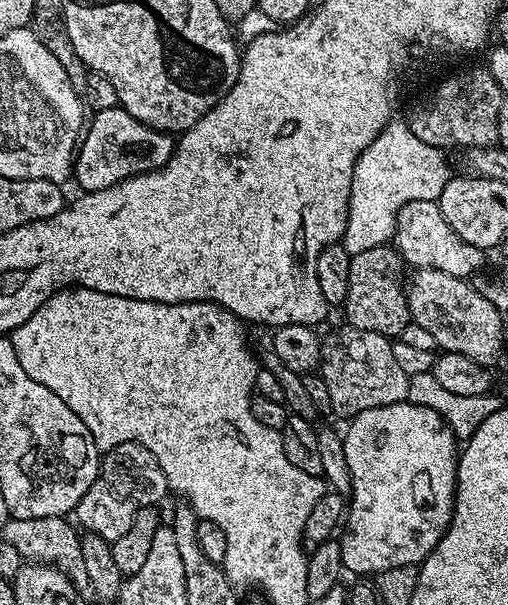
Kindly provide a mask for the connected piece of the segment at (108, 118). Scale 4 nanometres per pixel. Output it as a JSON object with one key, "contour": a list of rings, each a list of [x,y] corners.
{"contour":[[[121,106],[109,108],[103,112],[94,112],[92,118],[94,121],[91,124],[89,121],[88,127],[81,137],[80,147],[77,149],[72,169],[73,179],[75,181],[78,179],[79,189],[82,192],[104,190],[108,186],[116,186],[133,176],[144,176],[147,173],[156,172],[163,168],[174,155],[176,140],[173,135],[160,132],[148,124],[142,124],[136,118],[132,118],[132,114],[125,112]]]}

